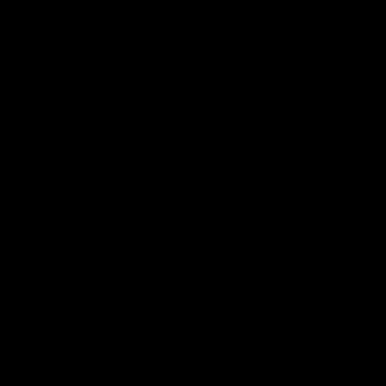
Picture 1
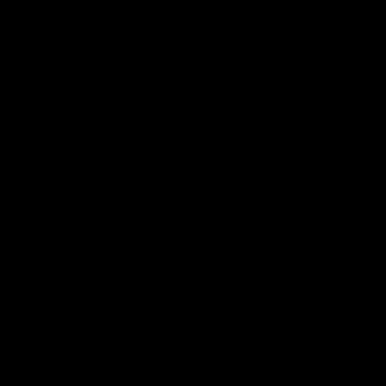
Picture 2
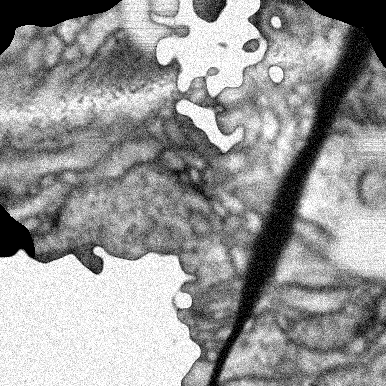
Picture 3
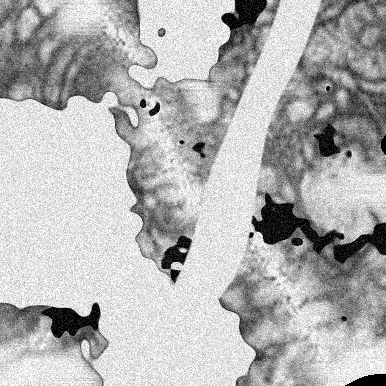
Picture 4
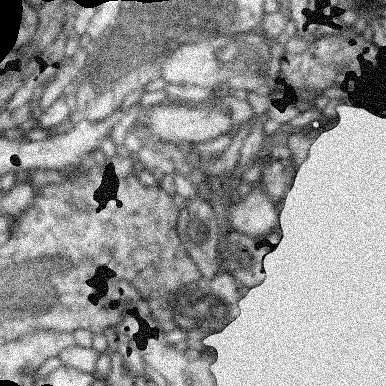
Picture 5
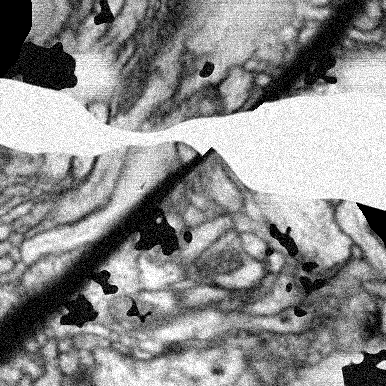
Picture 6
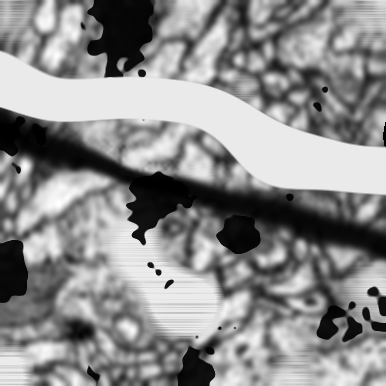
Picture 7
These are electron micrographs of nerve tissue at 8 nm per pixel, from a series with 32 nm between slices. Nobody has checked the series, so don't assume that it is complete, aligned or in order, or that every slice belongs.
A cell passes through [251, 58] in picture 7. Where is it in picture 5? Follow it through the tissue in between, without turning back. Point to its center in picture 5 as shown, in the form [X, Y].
[295, 46]

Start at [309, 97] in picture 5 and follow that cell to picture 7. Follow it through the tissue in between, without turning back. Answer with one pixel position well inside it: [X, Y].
[308, 45]

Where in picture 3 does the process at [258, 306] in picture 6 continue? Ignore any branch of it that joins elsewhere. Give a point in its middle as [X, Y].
[297, 266]

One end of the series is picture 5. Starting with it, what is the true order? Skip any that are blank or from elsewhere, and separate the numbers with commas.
5, 3, 4, 6, 7

